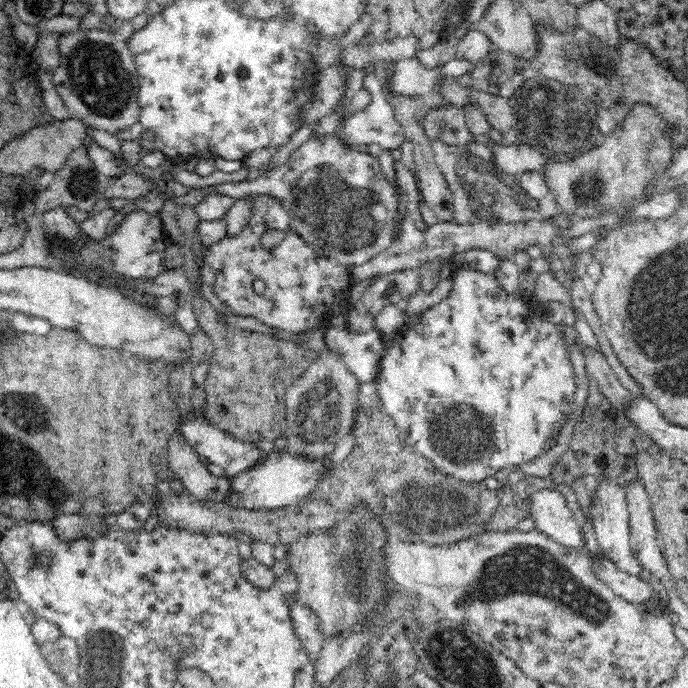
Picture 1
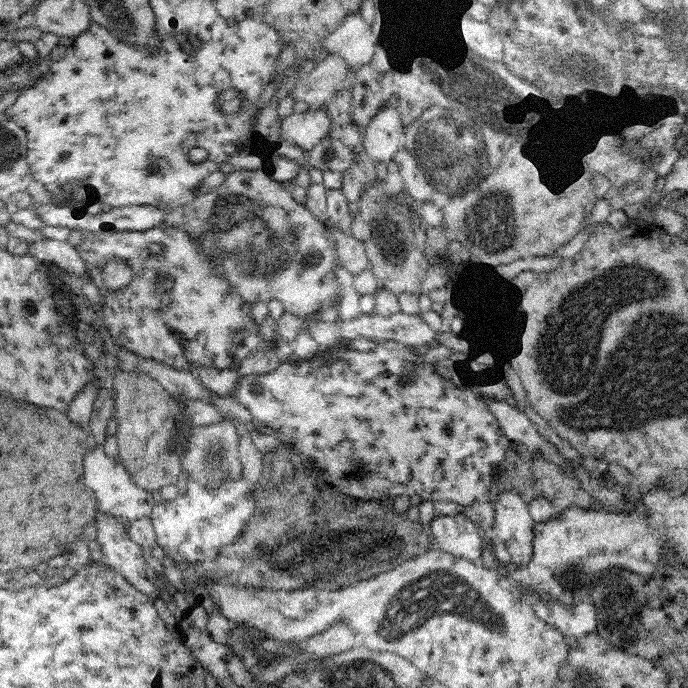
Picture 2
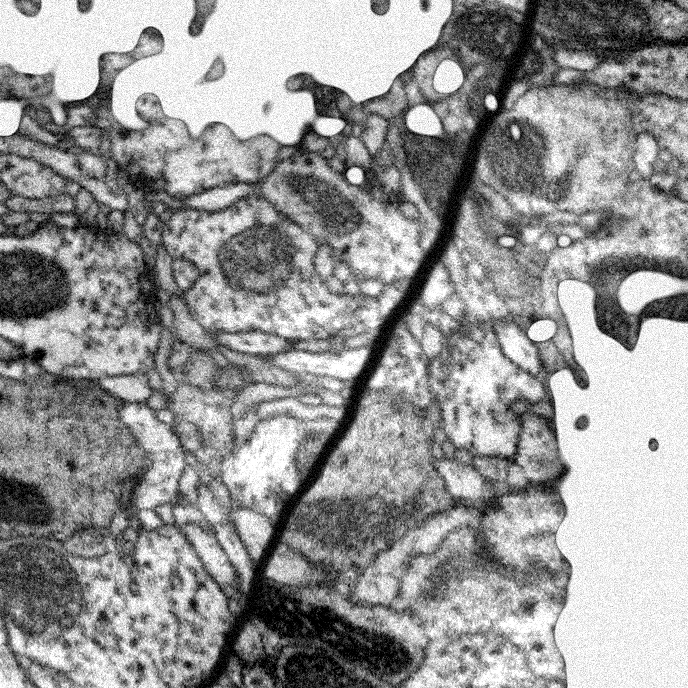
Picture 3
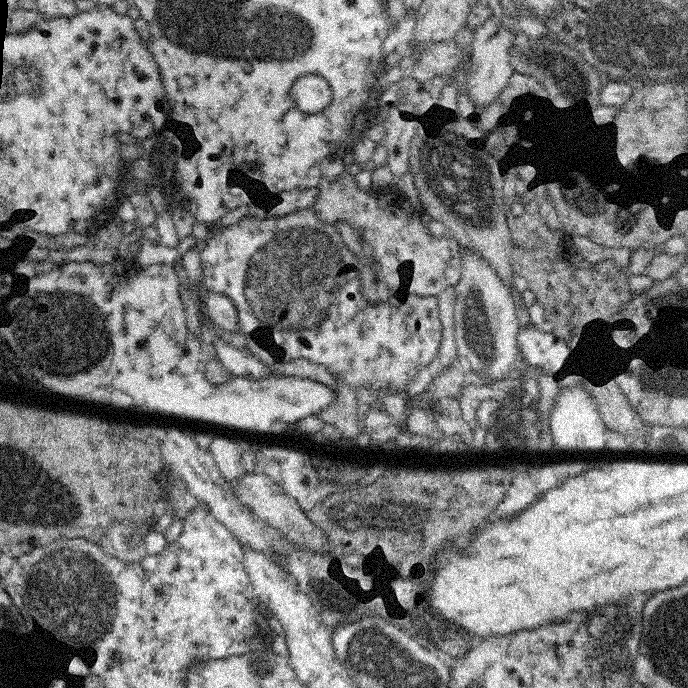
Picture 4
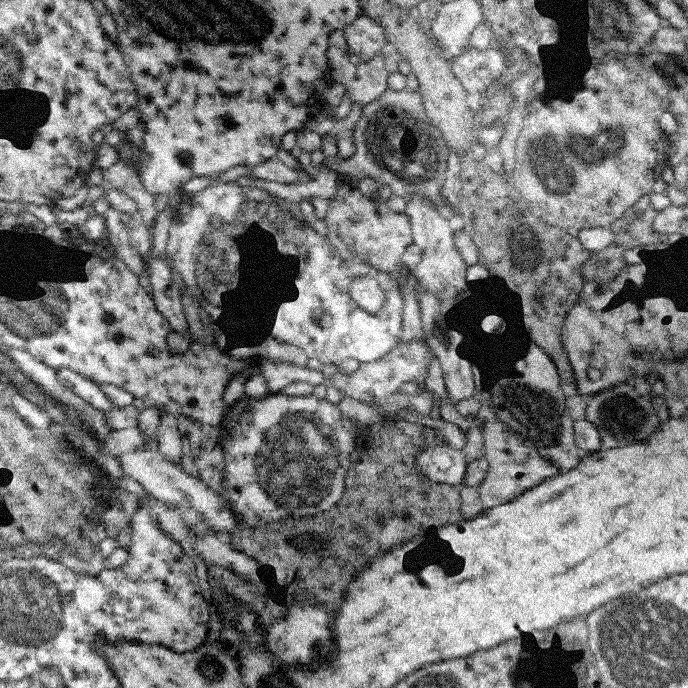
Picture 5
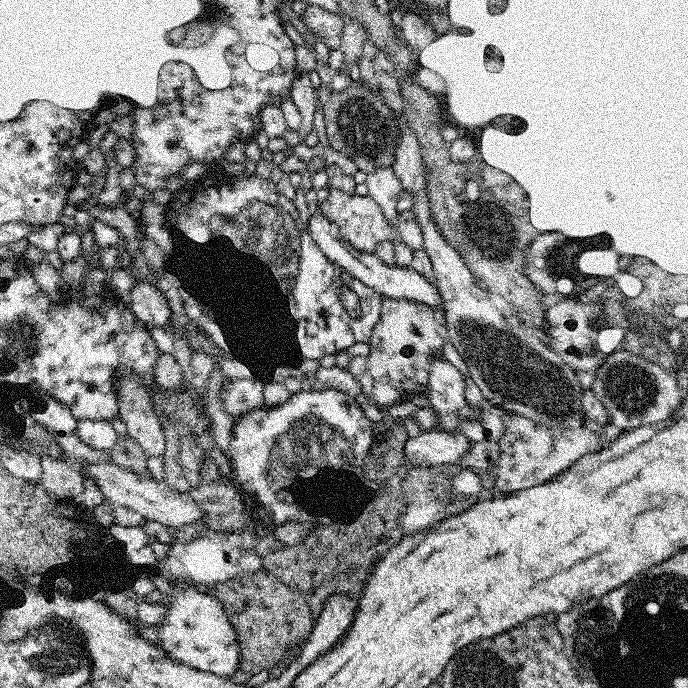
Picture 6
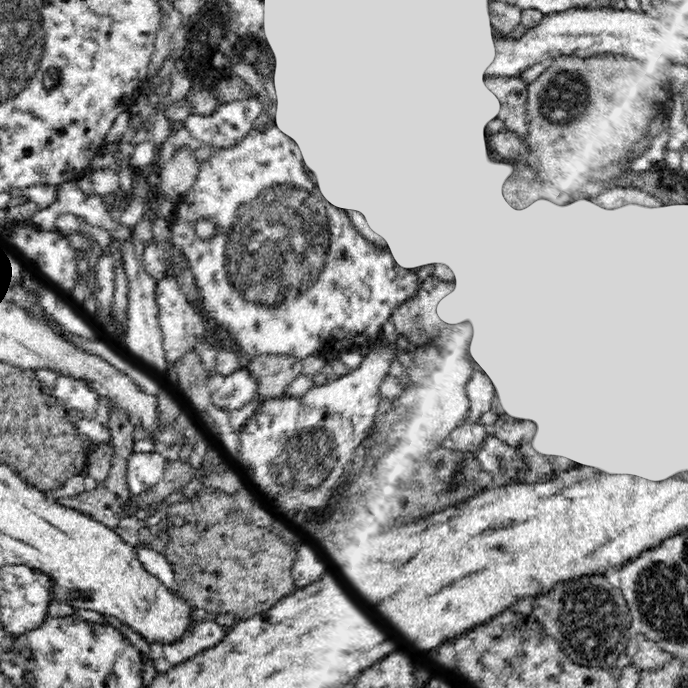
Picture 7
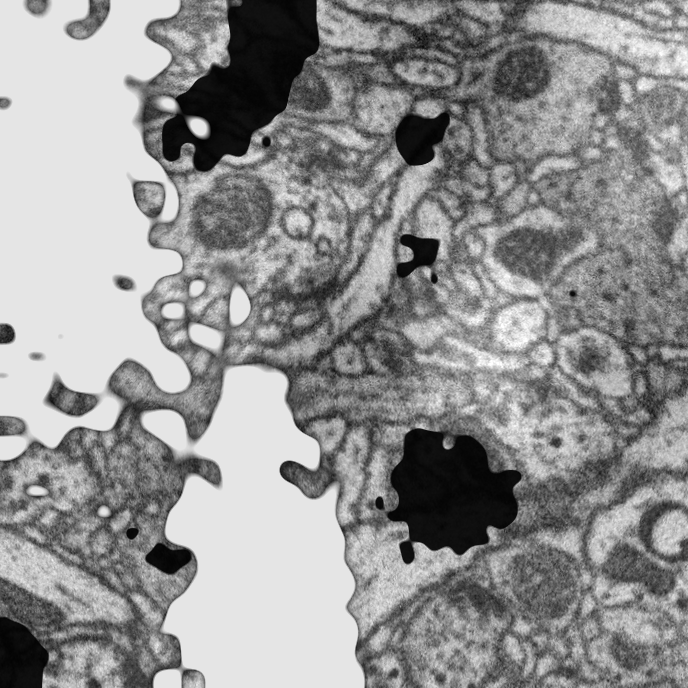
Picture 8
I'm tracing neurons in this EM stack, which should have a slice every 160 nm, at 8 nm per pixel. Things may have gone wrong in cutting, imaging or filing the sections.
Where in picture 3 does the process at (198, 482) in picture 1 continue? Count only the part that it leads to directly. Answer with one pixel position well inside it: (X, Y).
(211, 555)

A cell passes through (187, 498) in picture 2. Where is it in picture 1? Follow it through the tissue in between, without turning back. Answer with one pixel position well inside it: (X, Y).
(281, 481)

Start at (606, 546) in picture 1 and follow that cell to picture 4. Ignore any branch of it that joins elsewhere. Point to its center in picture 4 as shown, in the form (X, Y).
(577, 426)

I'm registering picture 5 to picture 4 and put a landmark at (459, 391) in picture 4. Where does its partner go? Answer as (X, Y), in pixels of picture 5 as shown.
(416, 360)

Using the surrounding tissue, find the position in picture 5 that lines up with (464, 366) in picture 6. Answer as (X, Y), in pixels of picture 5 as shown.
(474, 381)

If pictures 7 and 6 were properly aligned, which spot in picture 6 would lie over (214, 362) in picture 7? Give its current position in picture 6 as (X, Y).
(195, 376)

